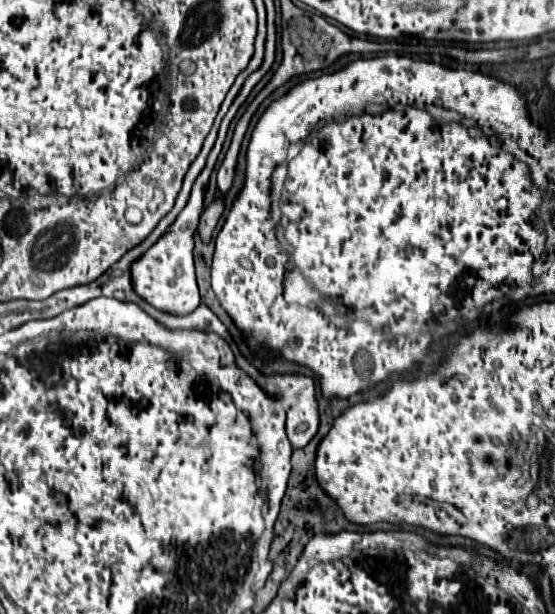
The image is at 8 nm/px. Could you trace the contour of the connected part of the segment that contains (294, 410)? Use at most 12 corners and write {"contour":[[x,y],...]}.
{"contour":[[261,374],[283,396],[287,436],[303,448],[317,434],[315,382],[303,374]]}

